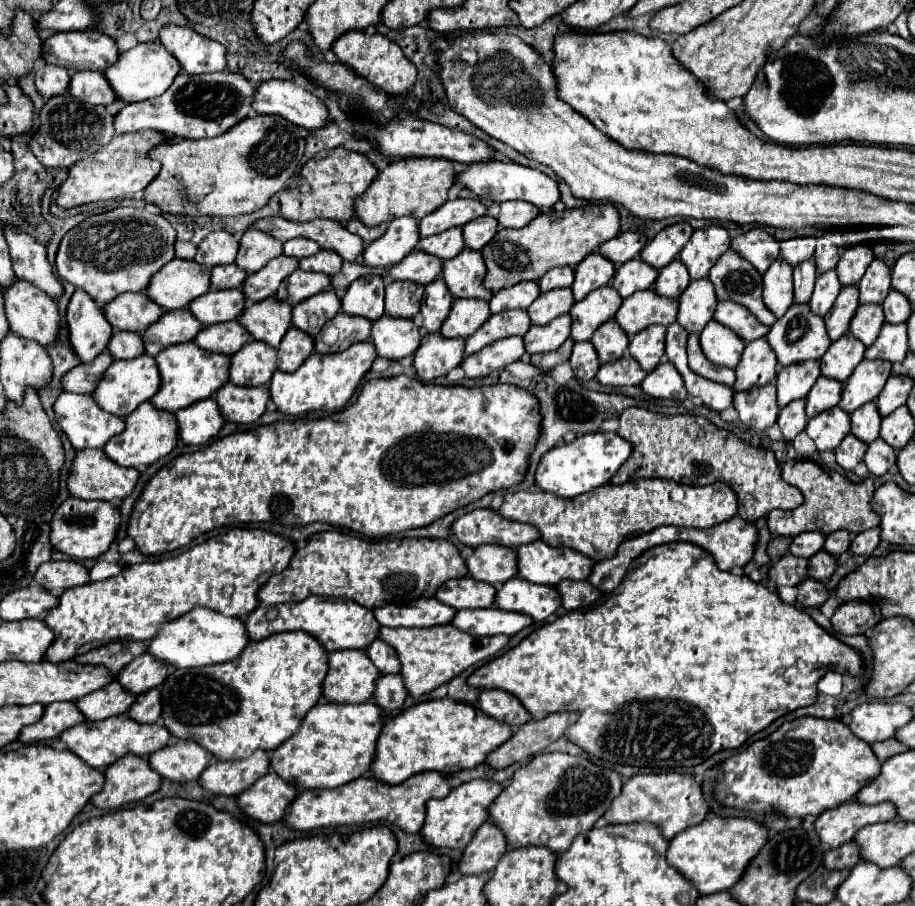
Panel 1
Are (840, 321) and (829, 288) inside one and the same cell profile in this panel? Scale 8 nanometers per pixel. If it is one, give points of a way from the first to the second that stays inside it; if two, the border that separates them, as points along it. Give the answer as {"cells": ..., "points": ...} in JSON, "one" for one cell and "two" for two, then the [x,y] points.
{"cells":"two","points":[[824,318],[826,313],[834,306],[843,286]]}

